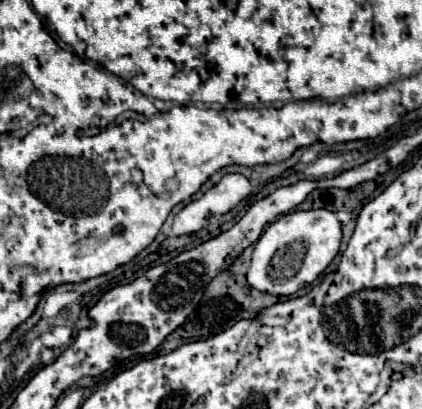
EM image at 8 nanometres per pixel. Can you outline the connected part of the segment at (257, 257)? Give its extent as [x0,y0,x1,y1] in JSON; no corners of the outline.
[247,208,341,296]

